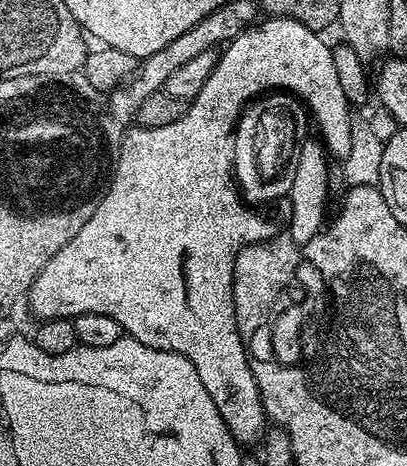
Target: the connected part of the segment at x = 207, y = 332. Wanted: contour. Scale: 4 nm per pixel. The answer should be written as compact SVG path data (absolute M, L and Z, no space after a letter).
M268 17L263 21L257 22L251 29L244 31L239 39L233 39L219 52L210 77L206 77L202 89L196 94L196 98L187 104L184 115L178 117L178 121L170 121L170 125L162 125L161 127L136 125L125 130L124 137L120 140L120 154L116 157L116 166L112 172L108 189L100 199L100 204L94 209L90 221L86 221L86 225L82 225L82 229L78 229L78 233L74 233L74 237L68 244L62 249L58 249L58 253L54 253L54 257L50 257L50 261L46 261L42 273L38 273L38 277L31 280L26 291L26 300L28 299L33 313L37 315L37 320L72 319L82 313L106 313L106 317L114 317L114 321L118 321L118 325L122 325L122 329L131 338L142 341L142 345L150 345L159 351L173 351L182 357L186 357L198 369L198 377L202 377L202 385L206 385L206 393L210 393L222 421L228 426L230 433L236 438L236 442L241 445L256 443L263 437L264 433L266 435L266 427L264 431L266 416L264 406L260 400L260 390L256 384L256 378L250 369L248 350L244 348L244 342L238 333L238 325L236 324L234 293L232 292L234 261L244 247L249 247L251 243L263 243L275 239L278 231L276 231L275 225L270 220L263 219L256 211L251 211L240 200L240 195L236 192L238 184L234 178L234 160L238 139L234 132L237 130L238 120L249 101L255 100L273 89L283 89L285 92L303 100L310 115L310 110L312 110L312 115L316 118L321 133L324 134L322 139L330 152L331 158L336 161L343 161L351 149L350 123L353 115L346 93L342 93L342 84L338 82L338 73L334 69L332 47L329 44L320 43L321 36L317 32L293 19Z

